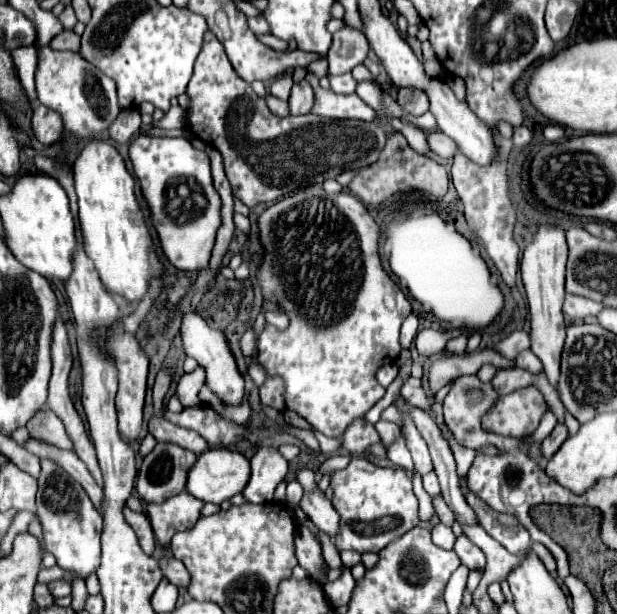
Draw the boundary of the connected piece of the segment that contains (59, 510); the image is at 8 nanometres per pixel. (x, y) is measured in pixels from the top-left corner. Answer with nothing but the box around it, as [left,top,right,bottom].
[36,459,102,577]

